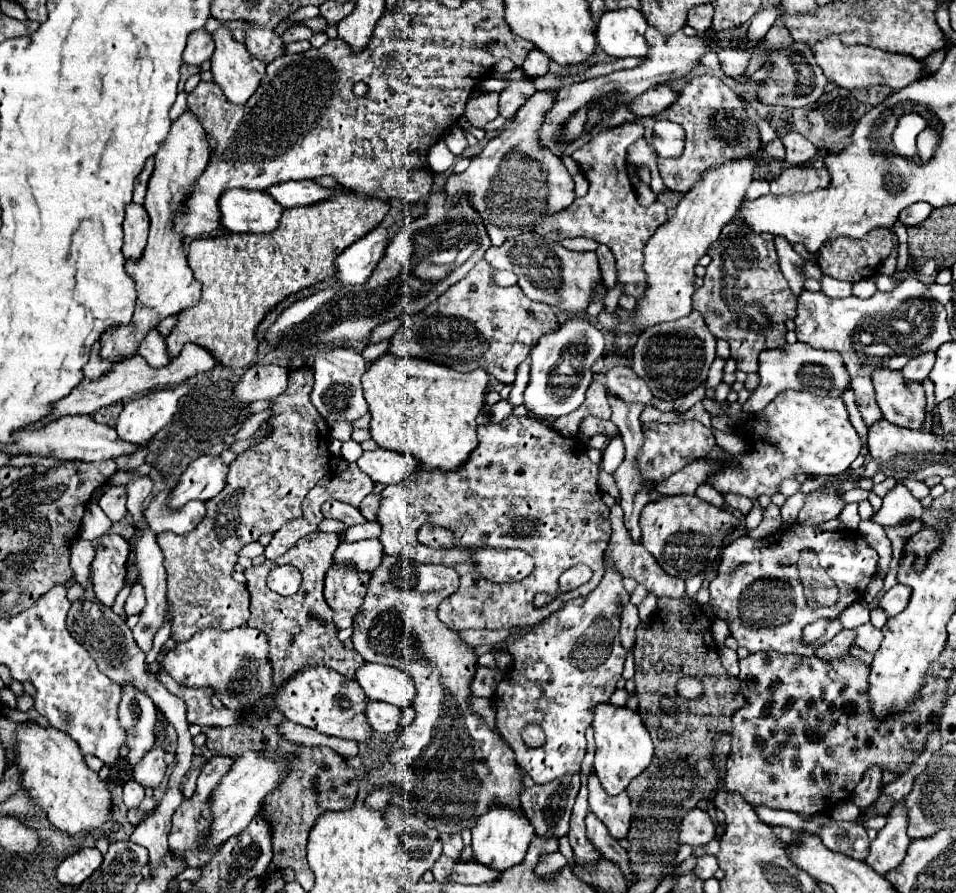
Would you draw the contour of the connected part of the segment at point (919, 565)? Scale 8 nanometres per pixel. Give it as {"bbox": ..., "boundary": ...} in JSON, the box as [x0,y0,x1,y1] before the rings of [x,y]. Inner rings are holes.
{"bbox":[905,528,939,572],"boundary":[[[921,528],[917,534],[913,534],[907,544],[905,544],[905,552],[913,552],[917,558],[913,562],[913,568],[917,572],[921,572],[927,566],[927,558],[929,554],[939,546],[939,534],[935,534],[935,528]]]}

